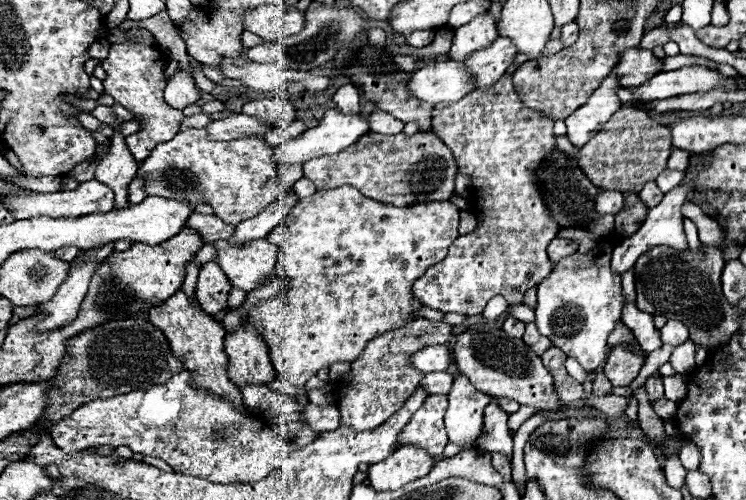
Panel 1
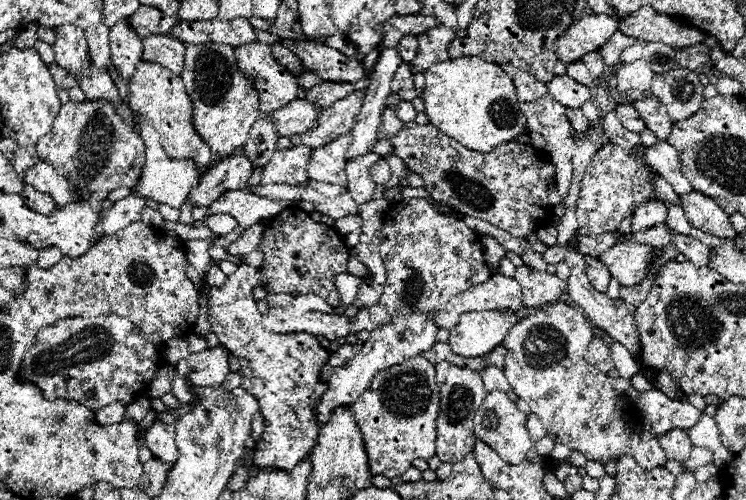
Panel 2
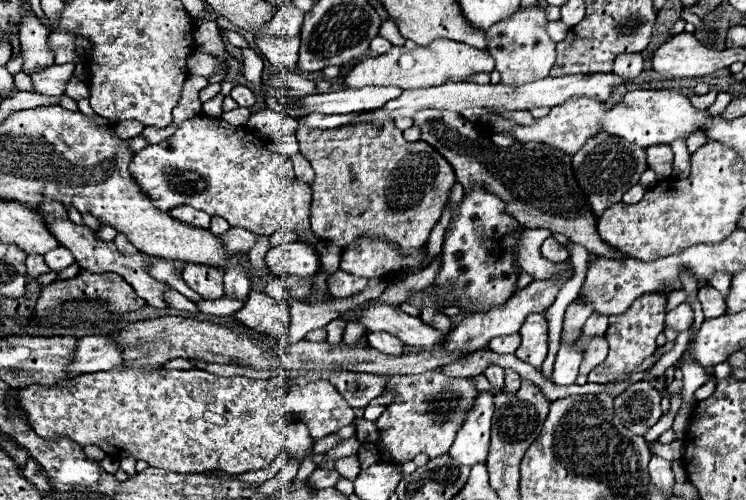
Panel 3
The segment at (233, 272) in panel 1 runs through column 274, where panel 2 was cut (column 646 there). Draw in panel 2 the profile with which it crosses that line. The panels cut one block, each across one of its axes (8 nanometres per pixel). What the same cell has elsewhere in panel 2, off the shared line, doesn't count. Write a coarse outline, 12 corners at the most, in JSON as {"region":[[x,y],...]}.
{"region":[[616,242],[598,260],[622,286],[638,286],[652,262],[640,242]]}

